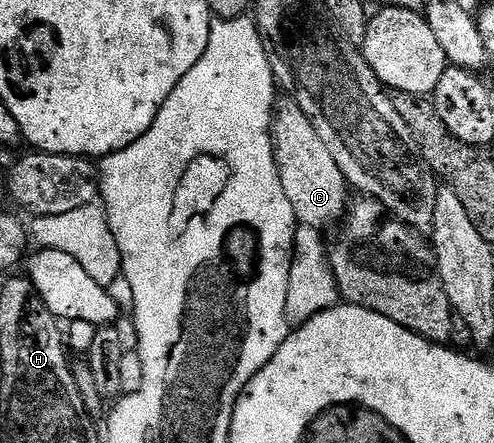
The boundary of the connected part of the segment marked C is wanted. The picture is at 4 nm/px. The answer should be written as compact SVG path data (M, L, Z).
M285 97L278 102L273 116L272 133L273 152L277 166L281 169L283 193L287 193L291 209L295 209L298 224L318 229L325 229L328 223L336 224L350 206L351 188L335 157L331 157L319 133L315 133L315 125L311 125L307 113L303 113L303 109L299 109L292 98Z

